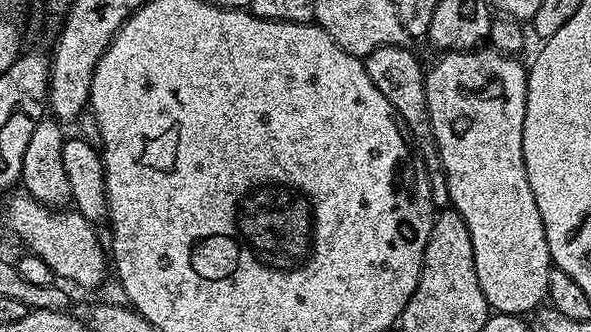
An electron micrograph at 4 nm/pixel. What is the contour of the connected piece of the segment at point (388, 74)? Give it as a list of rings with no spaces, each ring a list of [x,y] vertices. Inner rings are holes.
[[[406,45],[386,46],[377,48],[369,52],[363,59],[365,72],[369,72],[369,80],[377,84],[377,92],[389,100],[391,109],[395,111],[398,121],[409,131],[410,137],[415,137],[414,145],[417,147],[417,154],[423,157],[423,162],[427,165],[427,170],[431,173],[431,194],[429,190],[430,205],[436,208],[447,208],[451,206],[451,197],[447,187],[447,177],[443,175],[443,165],[439,159],[439,150],[435,147],[435,137],[431,131],[431,121],[429,120],[429,108],[427,107],[427,97],[425,96],[425,66],[419,63],[419,58],[413,51],[407,50]]]

